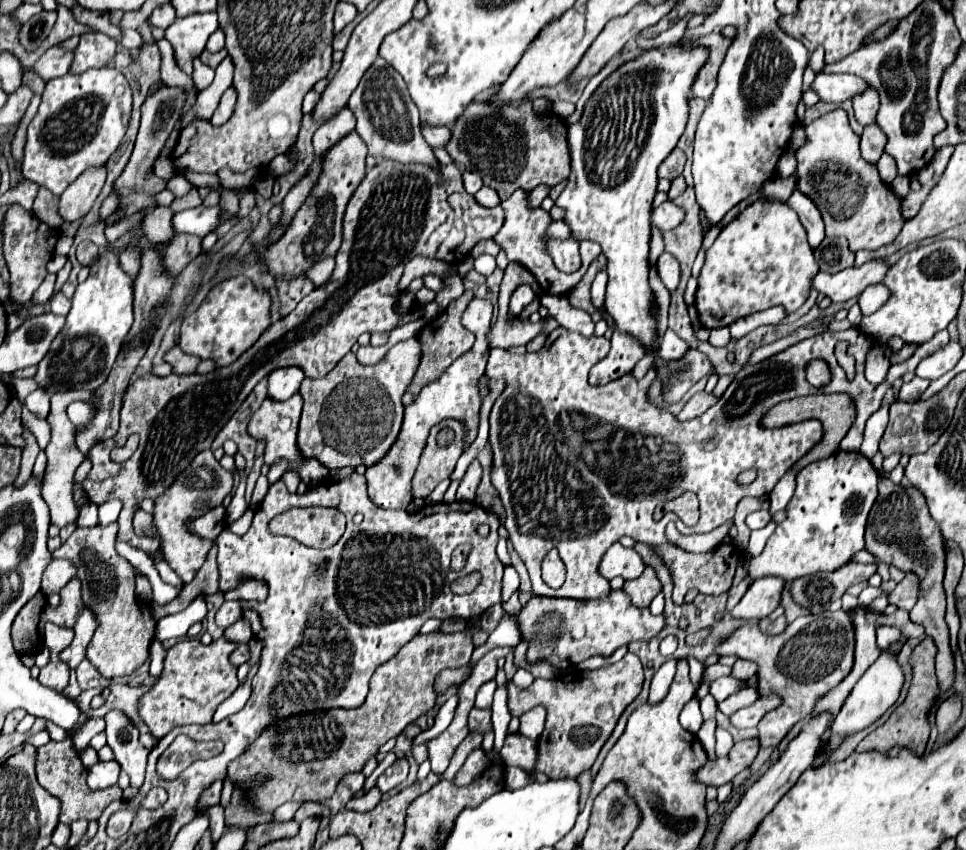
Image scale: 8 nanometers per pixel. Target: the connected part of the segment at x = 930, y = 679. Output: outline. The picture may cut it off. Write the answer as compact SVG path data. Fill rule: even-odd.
M926 637L912 653L912 665L914 665L914 677L908 691L906 701L890 715L890 719L880 725L876 731L872 731L866 739L862 739L856 747L856 751L888 751L894 745L904 745L912 749L917 755L922 755L930 736L930 703L938 697L938 679L934 673L934 657L936 657L936 645L930 637Z

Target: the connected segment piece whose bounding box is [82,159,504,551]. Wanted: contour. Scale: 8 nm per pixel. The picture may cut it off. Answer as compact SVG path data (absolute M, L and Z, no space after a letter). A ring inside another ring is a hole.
M380 161L372 169L366 171L364 181L358 185L354 195L348 201L346 213L344 213L344 239L342 247L336 253L336 267L328 283L316 287L310 295L306 295L298 307L286 315L284 319L276 321L260 341L248 353L244 353L236 363L214 369L208 375L168 375L168 377L156 377L156 375L142 375L134 383L128 385L124 397L122 397L122 409L120 409L120 431L110 441L100 441L88 451L88 459L92 463L92 469L88 477L82 481L82 489L86 491L88 499L96 505L102 505L110 499L120 499L124 503L120 511L120 531L118 537L142 551L156 551L160 547L158 541L152 541L148 537L140 537L132 529L132 517L138 509L138 501L146 499L146 495L156 497L158 493L164 493L168 485L174 481L176 473L184 471L192 457L196 453L208 449L216 437L216 433L226 425L226 421L236 413L236 409L242 405L242 401L250 395L250 391L258 385L262 377L272 373L280 367L300 367L306 377L316 379L330 373L336 363L352 349L358 335L368 331L390 331L394 325L402 319L402 315L396 313L398 309L398 279L402 277L404 265L414 255L432 257L446 263L458 263L460 259L468 257L472 247L482 239L492 239L500 227L504 225L504 211L502 207L486 209L482 205L476 205L474 197L464 193L458 167L446 165L442 169L432 169L428 165L416 165L416 163L398 163L398 161ZM462 193L462 207L452 209L448 203L448 195ZM136 433L140 435L140 445L136 453L126 463L114 463L110 459L110 451L114 443L126 443L126 439Z

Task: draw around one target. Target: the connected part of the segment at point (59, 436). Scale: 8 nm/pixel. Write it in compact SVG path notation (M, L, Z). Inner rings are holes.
M70 389L70 391L59 391L52 395L52 409L48 415L48 423L52 427L52 439L50 445L46 447L46 457L48 457L48 467L46 467L46 477L44 477L44 487L42 495L50 507L50 517L52 523L58 523L60 527L66 525L76 525L78 519L78 509L72 499L72 479L74 479L74 469L80 467L80 461L84 461L84 455L72 445L74 443L74 425L66 419L66 407L72 401L88 401L91 392L84 389Z

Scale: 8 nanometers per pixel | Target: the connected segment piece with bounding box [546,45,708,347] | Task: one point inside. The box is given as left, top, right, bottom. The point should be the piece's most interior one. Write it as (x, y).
(618, 219)

